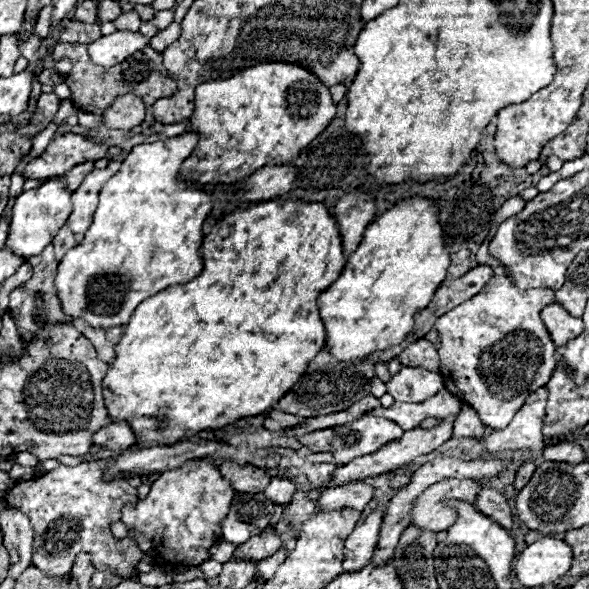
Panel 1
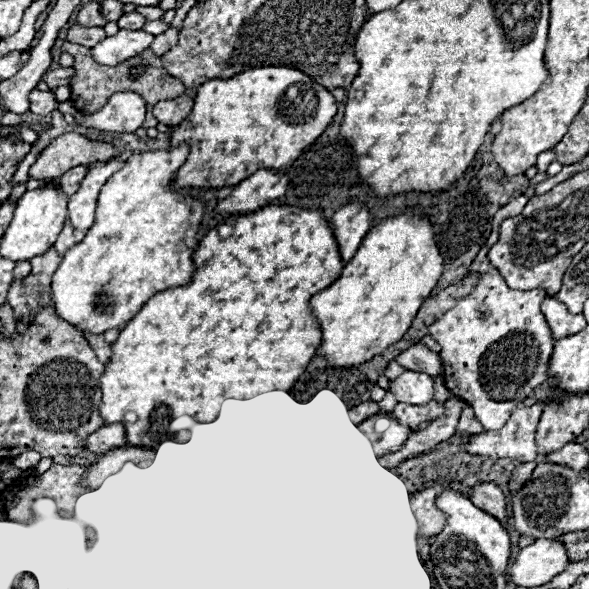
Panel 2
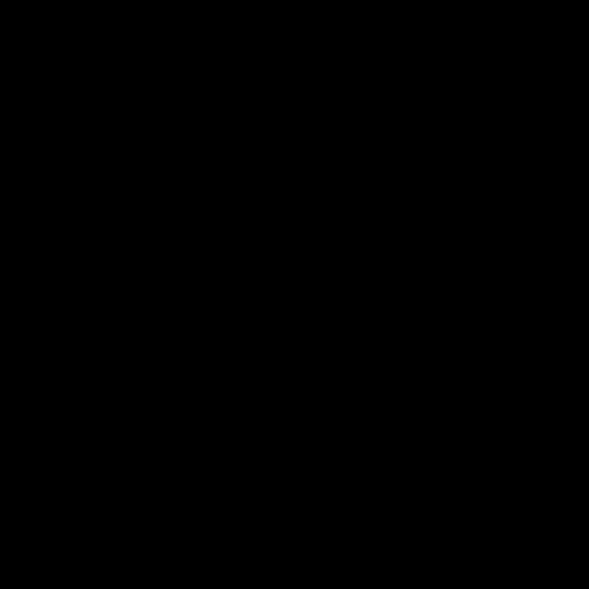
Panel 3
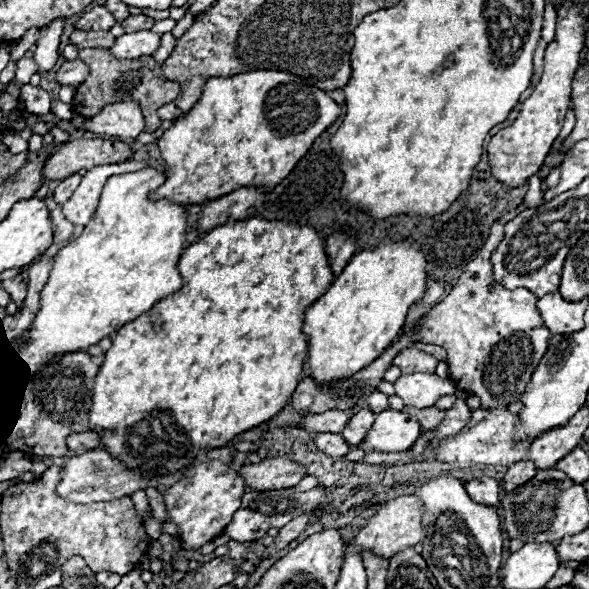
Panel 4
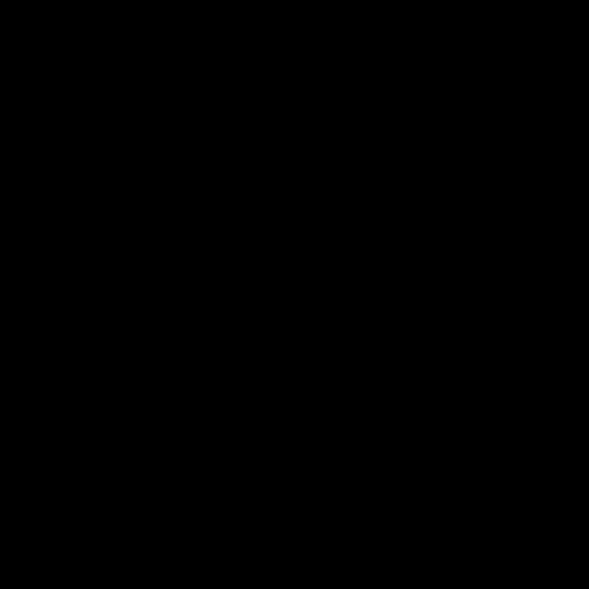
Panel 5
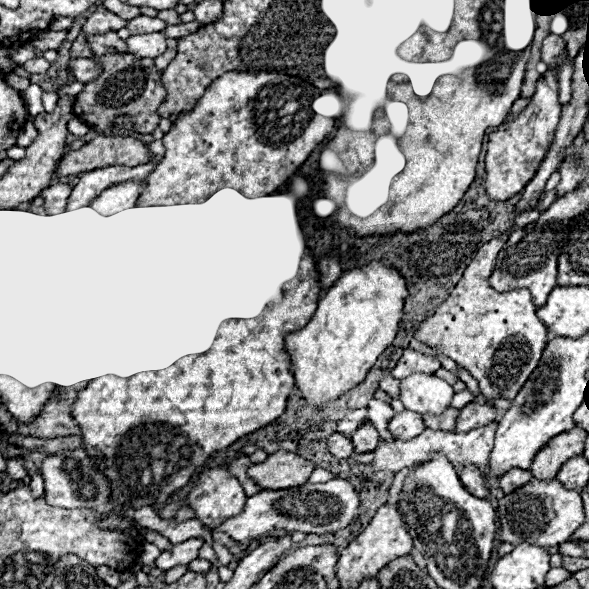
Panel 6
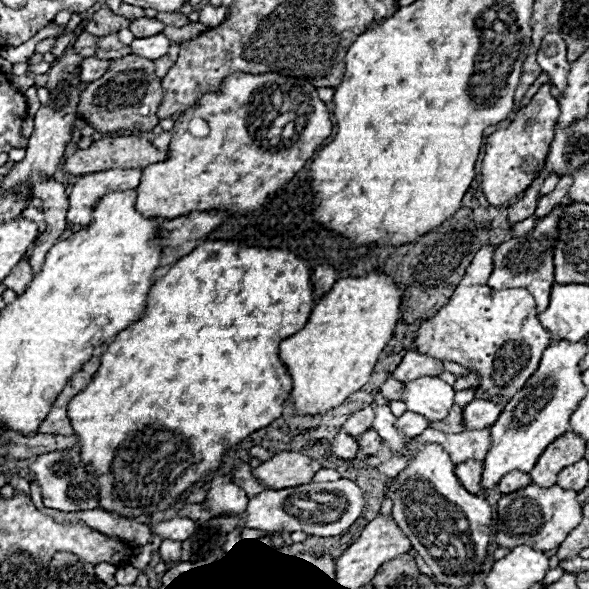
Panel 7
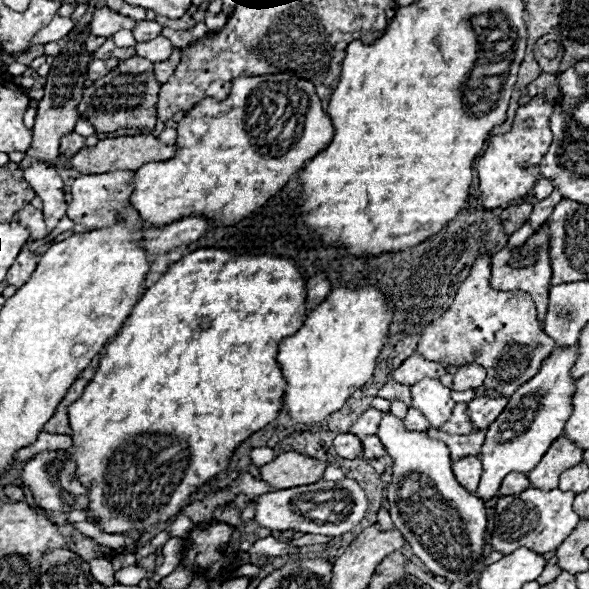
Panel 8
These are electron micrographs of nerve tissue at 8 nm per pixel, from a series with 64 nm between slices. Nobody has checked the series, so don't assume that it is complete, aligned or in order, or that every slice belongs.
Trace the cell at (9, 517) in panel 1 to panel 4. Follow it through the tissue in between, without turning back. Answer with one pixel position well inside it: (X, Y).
(1, 588)

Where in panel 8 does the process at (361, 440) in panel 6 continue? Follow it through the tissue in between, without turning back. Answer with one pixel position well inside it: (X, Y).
(373, 450)

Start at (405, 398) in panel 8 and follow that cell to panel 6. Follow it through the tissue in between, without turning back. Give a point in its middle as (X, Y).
(391, 387)

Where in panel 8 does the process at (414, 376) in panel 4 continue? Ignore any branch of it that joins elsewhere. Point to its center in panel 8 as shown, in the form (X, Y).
(436, 403)

